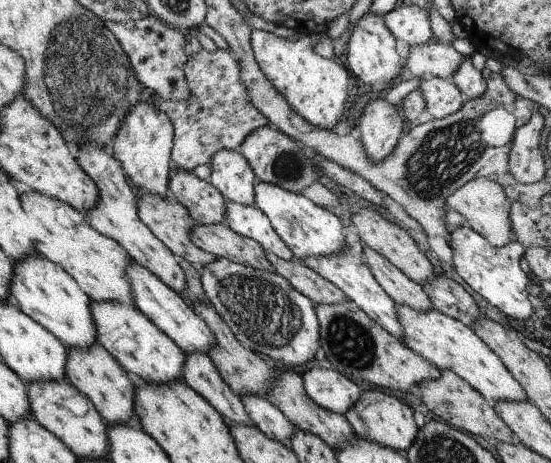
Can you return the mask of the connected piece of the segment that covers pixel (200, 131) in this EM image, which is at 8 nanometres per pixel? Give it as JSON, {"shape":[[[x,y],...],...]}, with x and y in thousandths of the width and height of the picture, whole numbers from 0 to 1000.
{"shape":[[[365,104],[354,114],[341,114],[339,130],[332,140],[332,160],[343,207],[330,218],[287,218],[279,227],[298,242],[314,274],[314,302],[309,343],[318,361],[336,367],[350,367],[356,356],[377,356],[381,339],[390,326],[403,320],[428,324],[441,307],[441,300],[459,279],[481,272],[485,257],[457,227],[452,216],[446,190],[436,175],[434,136],[425,127],[414,108],[392,106],[376,112]]]}

